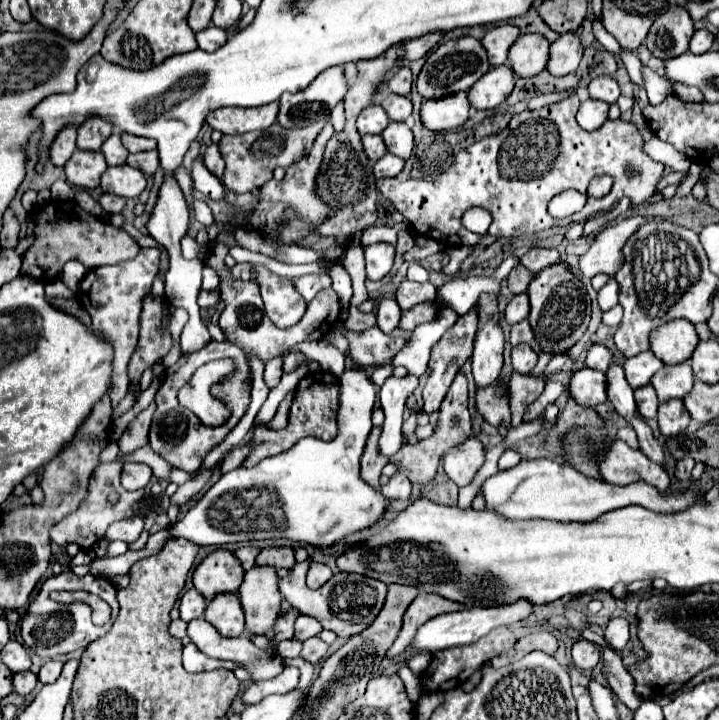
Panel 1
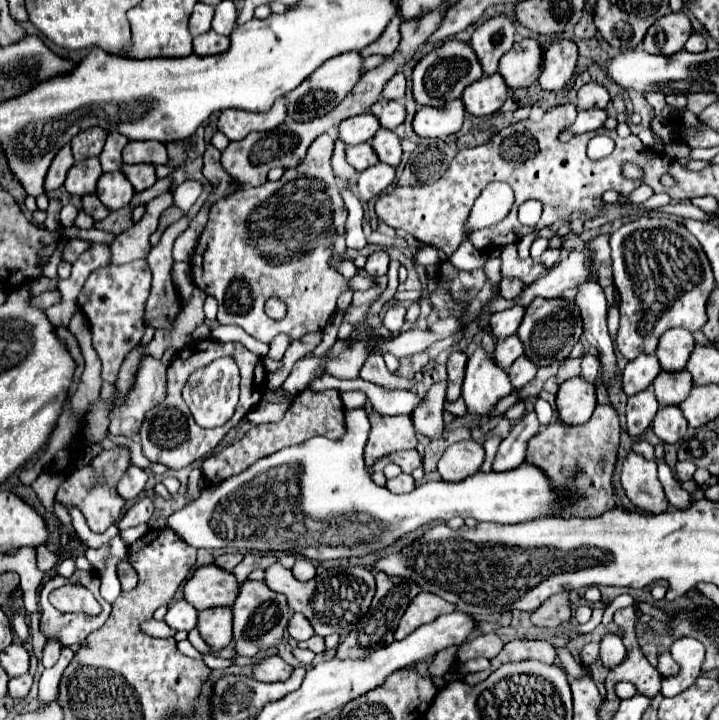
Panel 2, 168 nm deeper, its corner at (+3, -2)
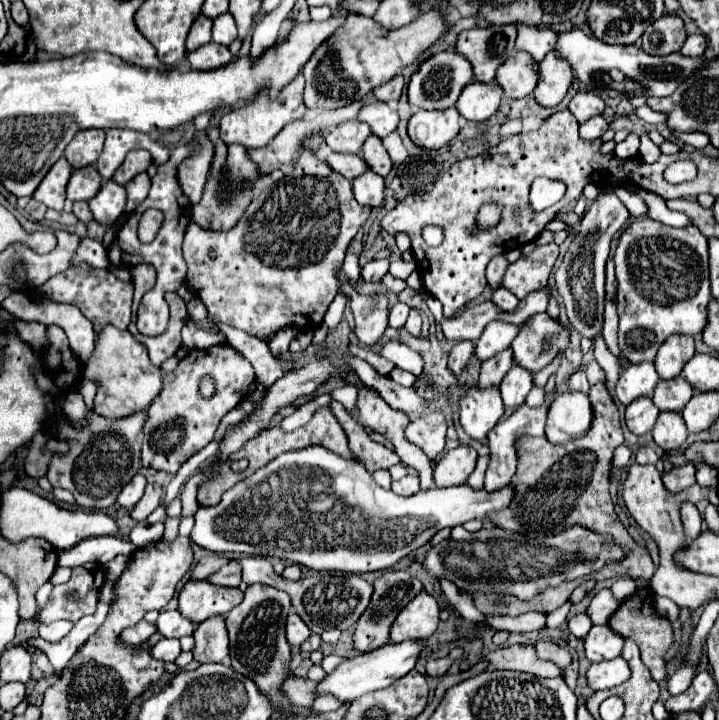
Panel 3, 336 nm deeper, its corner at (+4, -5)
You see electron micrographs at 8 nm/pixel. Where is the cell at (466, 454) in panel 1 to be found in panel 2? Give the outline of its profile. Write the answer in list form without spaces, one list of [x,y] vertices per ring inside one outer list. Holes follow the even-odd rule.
[[[462,440],[446,448],[438,462],[438,472],[446,482],[460,482],[480,470],[484,448],[474,440]]]

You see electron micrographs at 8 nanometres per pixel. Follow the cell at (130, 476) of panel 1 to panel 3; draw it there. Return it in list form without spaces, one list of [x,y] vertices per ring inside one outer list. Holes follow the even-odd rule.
[[[137,473],[133,479],[131,479],[131,483],[119,493],[119,497],[117,497],[117,503],[121,505],[121,507],[125,507],[125,509],[133,509],[133,505],[143,497],[143,491],[145,491],[145,485],[147,485],[147,481],[145,481],[145,475],[141,475],[141,473]]]

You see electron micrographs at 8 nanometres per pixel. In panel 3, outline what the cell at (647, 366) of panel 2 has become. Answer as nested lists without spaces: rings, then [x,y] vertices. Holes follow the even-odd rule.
[[[651,361],[629,365],[619,381],[617,381],[617,399],[623,405],[629,405],[637,397],[651,397],[655,385],[659,383],[659,375],[655,371],[655,365]]]

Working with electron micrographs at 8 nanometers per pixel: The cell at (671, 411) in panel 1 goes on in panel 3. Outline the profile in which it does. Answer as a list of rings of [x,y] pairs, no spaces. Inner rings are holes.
[[[661,413],[653,429],[653,439],[663,451],[679,449],[687,439],[683,417],[679,413]]]

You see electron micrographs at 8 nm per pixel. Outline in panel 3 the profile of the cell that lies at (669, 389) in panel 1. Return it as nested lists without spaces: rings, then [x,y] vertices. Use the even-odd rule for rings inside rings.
[[[679,375],[669,381],[659,381],[659,385],[655,387],[653,403],[661,411],[679,411],[683,409],[683,405],[687,405],[691,397],[693,397],[691,385],[687,385],[687,379]]]

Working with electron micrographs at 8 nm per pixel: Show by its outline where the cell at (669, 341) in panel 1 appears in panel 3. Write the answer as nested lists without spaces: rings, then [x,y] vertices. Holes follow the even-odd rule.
[[[669,337],[655,359],[655,367],[661,379],[671,379],[677,377],[683,369],[683,365],[695,355],[695,345],[693,337]]]

